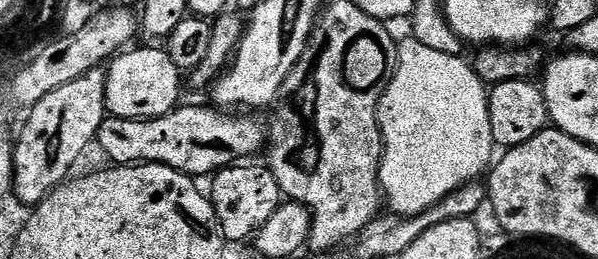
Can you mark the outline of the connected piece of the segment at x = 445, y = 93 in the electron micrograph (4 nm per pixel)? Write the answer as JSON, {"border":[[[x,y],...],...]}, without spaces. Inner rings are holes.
{"border":[[[406,35],[406,38],[401,38],[398,41],[398,65],[394,68],[394,78],[388,83],[388,87],[382,96],[382,102],[378,104],[378,125],[382,128],[382,143],[384,146],[382,151],[382,169],[379,171],[378,177],[382,180],[385,204],[387,206],[391,205],[389,208],[395,214],[412,217],[417,215],[417,213],[424,212],[426,208],[432,207],[436,202],[448,196],[450,192],[456,191],[461,185],[481,178],[487,172],[488,166],[495,156],[496,146],[492,139],[490,98],[488,96],[487,82],[479,79],[477,71],[475,71],[473,64],[469,60],[462,60],[461,56],[443,55],[441,51],[432,51],[432,47],[424,47],[424,43],[420,43],[413,35]]]}

